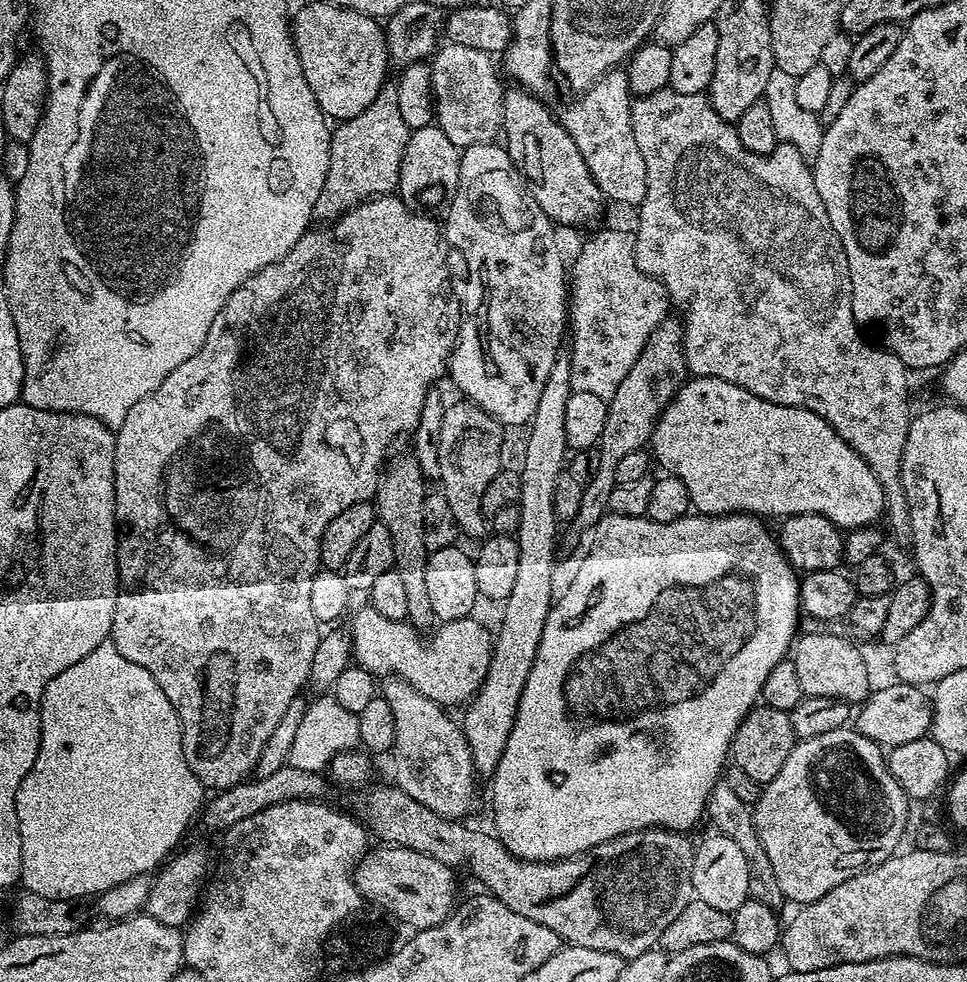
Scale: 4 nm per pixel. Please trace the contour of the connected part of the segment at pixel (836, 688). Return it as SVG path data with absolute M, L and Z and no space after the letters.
M808 632L803 636L804 633L795 641L790 658L798 670L804 695L834 698L849 706L863 704L874 688L863 654L846 637L835 636L832 632Z

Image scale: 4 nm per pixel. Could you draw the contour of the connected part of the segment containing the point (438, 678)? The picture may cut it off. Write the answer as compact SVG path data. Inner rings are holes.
M364 606L356 613L353 611L352 628L352 655L359 667L365 668L377 678L399 677L409 683L414 690L424 694L426 698L432 699L441 706L448 704L460 704L472 699L479 690L480 684L486 678L486 672L492 658L494 636L491 631L487 632L476 618L465 618L462 620L446 620L439 625L433 636L426 636L421 629L409 623L408 620L391 620L383 614L378 614L371 606Z

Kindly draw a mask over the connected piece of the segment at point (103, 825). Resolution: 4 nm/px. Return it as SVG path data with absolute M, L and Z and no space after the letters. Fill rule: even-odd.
M111 642L100 644L82 662L74 662L74 666L66 666L62 674L58 674L44 687L44 696L40 699L40 745L38 758L34 758L34 766L30 766L30 774L22 778L22 786L18 786L16 795L16 813L18 814L18 830L22 838L22 866L19 883L27 891L42 894L42 898L55 900L79 901L79 896L95 898L100 893L114 886L122 886L122 882L130 882L130 878L148 876L155 873L173 855L176 843L184 836L188 823L197 819L198 813L205 803L206 789L200 779L190 770L182 750L182 730L180 719L170 706L170 698L162 694L162 686L154 682L153 676L142 666L134 666L134 662L126 662L122 654Z

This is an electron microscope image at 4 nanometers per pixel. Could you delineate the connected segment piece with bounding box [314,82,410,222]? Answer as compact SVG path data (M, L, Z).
M392 82L385 83L384 89L358 114L349 120L341 120L331 129L332 141L330 142L330 166L326 170L324 189L316 203L315 219L320 222L337 220L341 214L358 206L364 200L371 200L374 196L387 196L399 189L402 179L400 167L406 164L406 153L410 148L410 130L402 119L402 110L398 110L400 93L397 85Z

